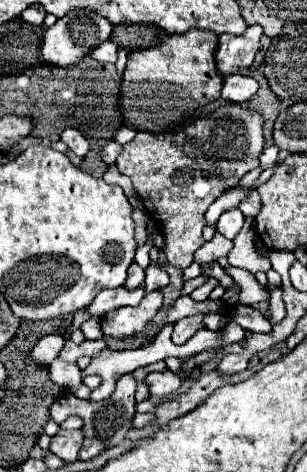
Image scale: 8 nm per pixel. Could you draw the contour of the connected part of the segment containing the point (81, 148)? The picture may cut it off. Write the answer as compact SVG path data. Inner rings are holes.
M75 128L63 130L61 140L69 146L69 150L73 150L73 152L75 152L77 156L81 156L81 158L89 152L89 142L87 142L87 138L85 138L79 130L75 130Z

